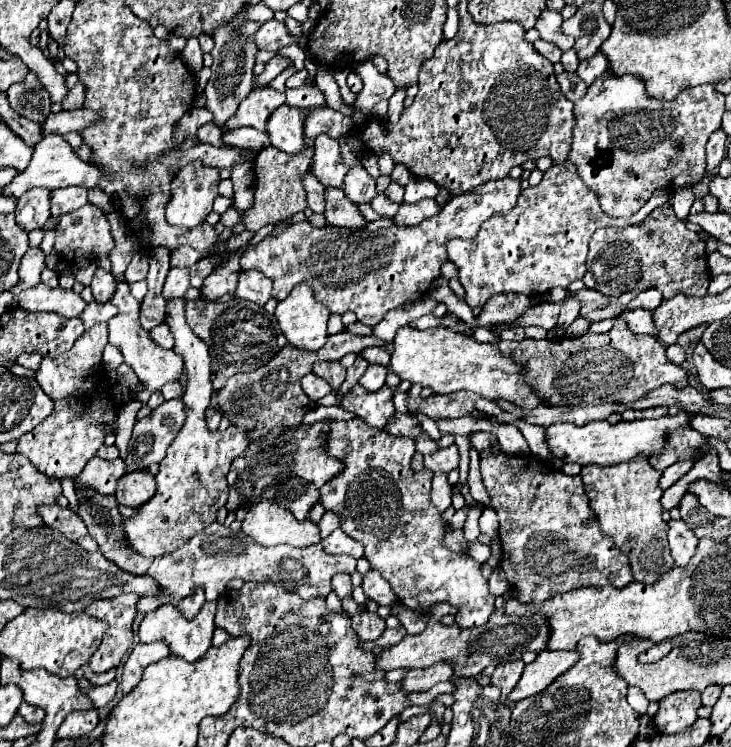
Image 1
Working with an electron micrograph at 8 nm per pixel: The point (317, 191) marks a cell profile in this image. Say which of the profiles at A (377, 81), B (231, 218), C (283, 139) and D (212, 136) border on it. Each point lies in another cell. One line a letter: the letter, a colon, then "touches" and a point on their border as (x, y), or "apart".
A: apart
B: apart
C: apart
D: apart

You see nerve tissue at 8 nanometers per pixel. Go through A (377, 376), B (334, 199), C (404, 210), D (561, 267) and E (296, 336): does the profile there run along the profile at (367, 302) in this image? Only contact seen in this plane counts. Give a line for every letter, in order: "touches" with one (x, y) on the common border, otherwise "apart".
A: apart
B: touches (353, 229)
C: touches (414, 225)
D: touches (480, 226)
E: touches (313, 292)

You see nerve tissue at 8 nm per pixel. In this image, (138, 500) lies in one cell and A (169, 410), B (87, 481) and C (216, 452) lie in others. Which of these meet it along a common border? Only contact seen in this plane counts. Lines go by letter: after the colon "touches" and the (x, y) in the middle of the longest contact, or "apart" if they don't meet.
A: touches (136, 469)
B: touches (117, 482)
C: touches (152, 496)

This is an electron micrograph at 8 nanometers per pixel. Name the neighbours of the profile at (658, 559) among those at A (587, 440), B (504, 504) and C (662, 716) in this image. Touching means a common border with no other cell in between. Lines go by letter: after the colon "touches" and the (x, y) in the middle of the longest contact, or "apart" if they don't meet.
A: touches (615, 463)
B: touches (603, 531)
C: apart

